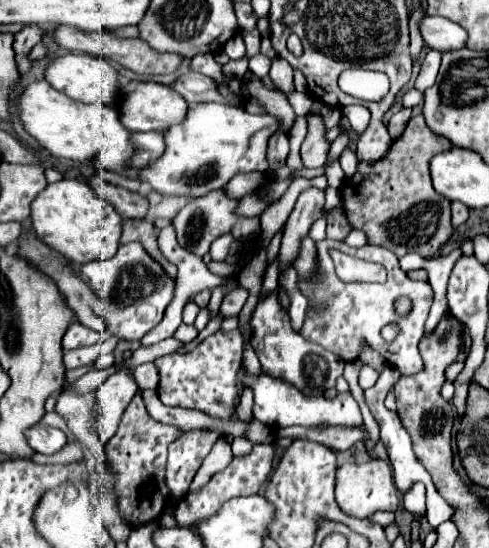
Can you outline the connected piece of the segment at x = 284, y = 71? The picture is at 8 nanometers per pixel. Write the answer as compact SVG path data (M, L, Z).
M275 58L271 62L271 72L269 76L273 78L273 82L279 86L281 92L289 92L293 90L293 68L283 60L283 58Z

